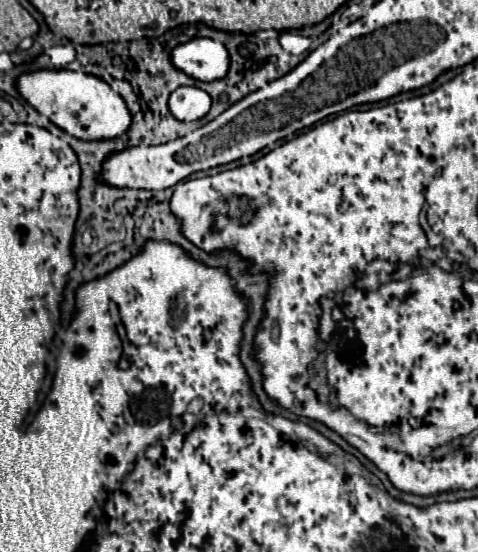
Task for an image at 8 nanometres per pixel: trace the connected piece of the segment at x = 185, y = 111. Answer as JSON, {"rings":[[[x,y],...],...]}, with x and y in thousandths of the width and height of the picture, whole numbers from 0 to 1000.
{"rings":[[[372,158],[351,183],[356,205],[372,219],[410,219],[439,201],[439,172],[414,158]]]}

